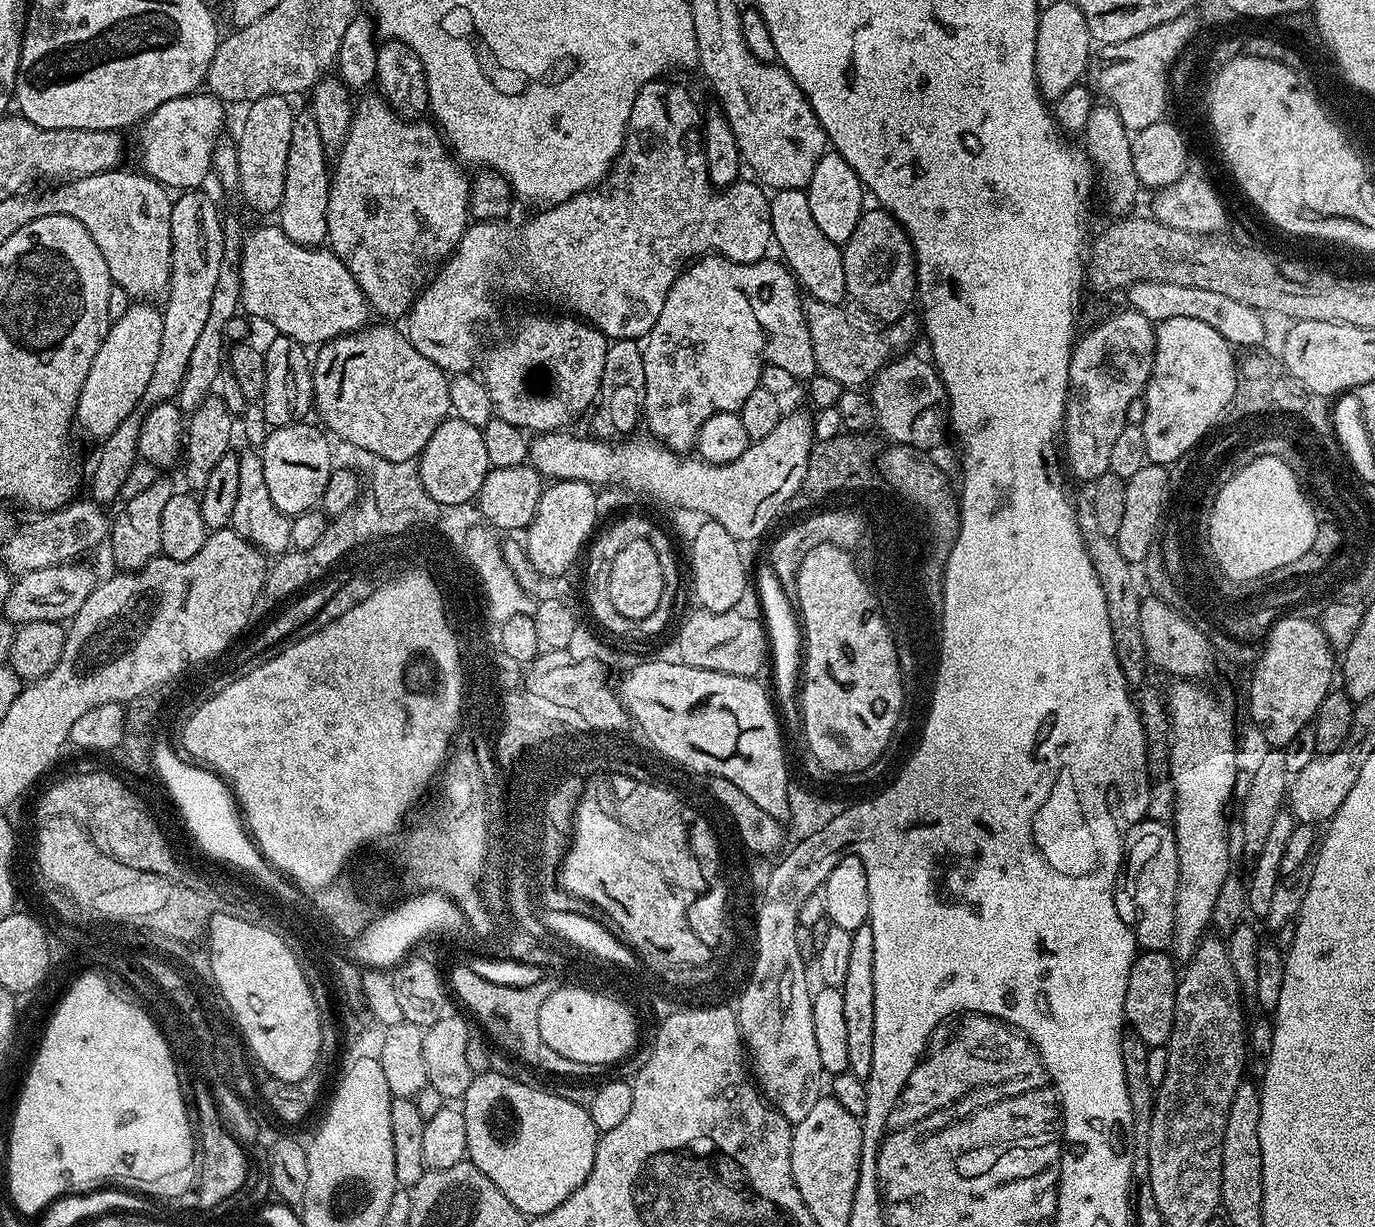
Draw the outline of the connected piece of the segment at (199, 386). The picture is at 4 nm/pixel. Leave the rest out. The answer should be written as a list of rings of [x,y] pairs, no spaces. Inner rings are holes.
[[[224,270],[218,278],[217,288],[214,290],[214,296],[210,301],[210,316],[206,321],[206,326],[199,332],[198,342],[195,343],[194,350],[191,351],[189,366],[186,367],[186,374],[182,378],[181,388],[177,394],[176,402],[180,405],[183,413],[192,413],[205,398],[213,395],[222,376],[222,365],[226,360],[224,327],[226,322],[230,322],[230,318],[238,315],[241,308],[239,271]]]

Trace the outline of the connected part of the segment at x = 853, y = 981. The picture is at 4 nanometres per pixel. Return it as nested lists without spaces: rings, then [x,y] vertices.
[[[871,923],[858,926],[852,933],[850,958],[846,961],[846,982],[840,985],[846,1034],[848,1036],[848,1072],[867,1081],[874,1066],[874,1042],[876,1041],[876,1007],[874,1006],[874,930]]]

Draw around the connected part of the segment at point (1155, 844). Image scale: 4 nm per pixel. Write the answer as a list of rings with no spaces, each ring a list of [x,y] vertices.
[[[1146,819],[1127,829],[1122,875],[1116,890],[1116,909],[1118,918],[1126,922],[1141,949],[1162,952],[1173,943],[1179,873],[1176,834],[1171,823]]]

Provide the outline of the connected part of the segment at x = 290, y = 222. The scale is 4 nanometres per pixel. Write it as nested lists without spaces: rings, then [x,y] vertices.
[[[310,114],[297,115],[294,130],[290,130],[290,158],[286,162],[286,190],[278,209],[278,226],[292,242],[320,246],[328,239],[328,190],[330,187],[330,157],[324,153],[322,133]]]

